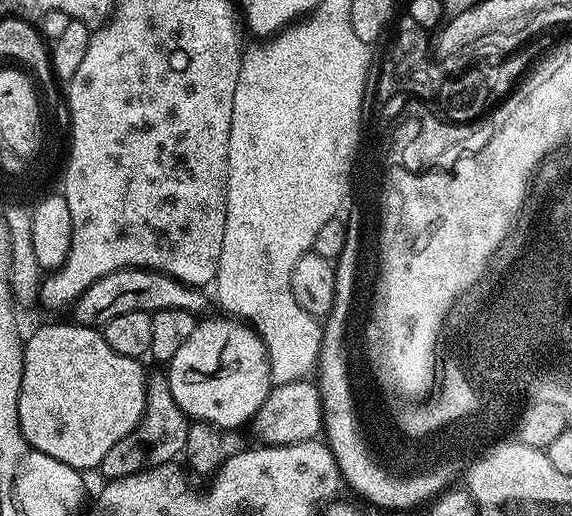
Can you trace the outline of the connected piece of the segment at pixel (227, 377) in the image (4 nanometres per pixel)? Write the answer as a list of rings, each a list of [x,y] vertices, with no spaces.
[[[237,317],[204,319],[167,361],[171,393],[190,420],[211,423],[218,429],[250,422],[271,390],[269,354],[261,336]]]

